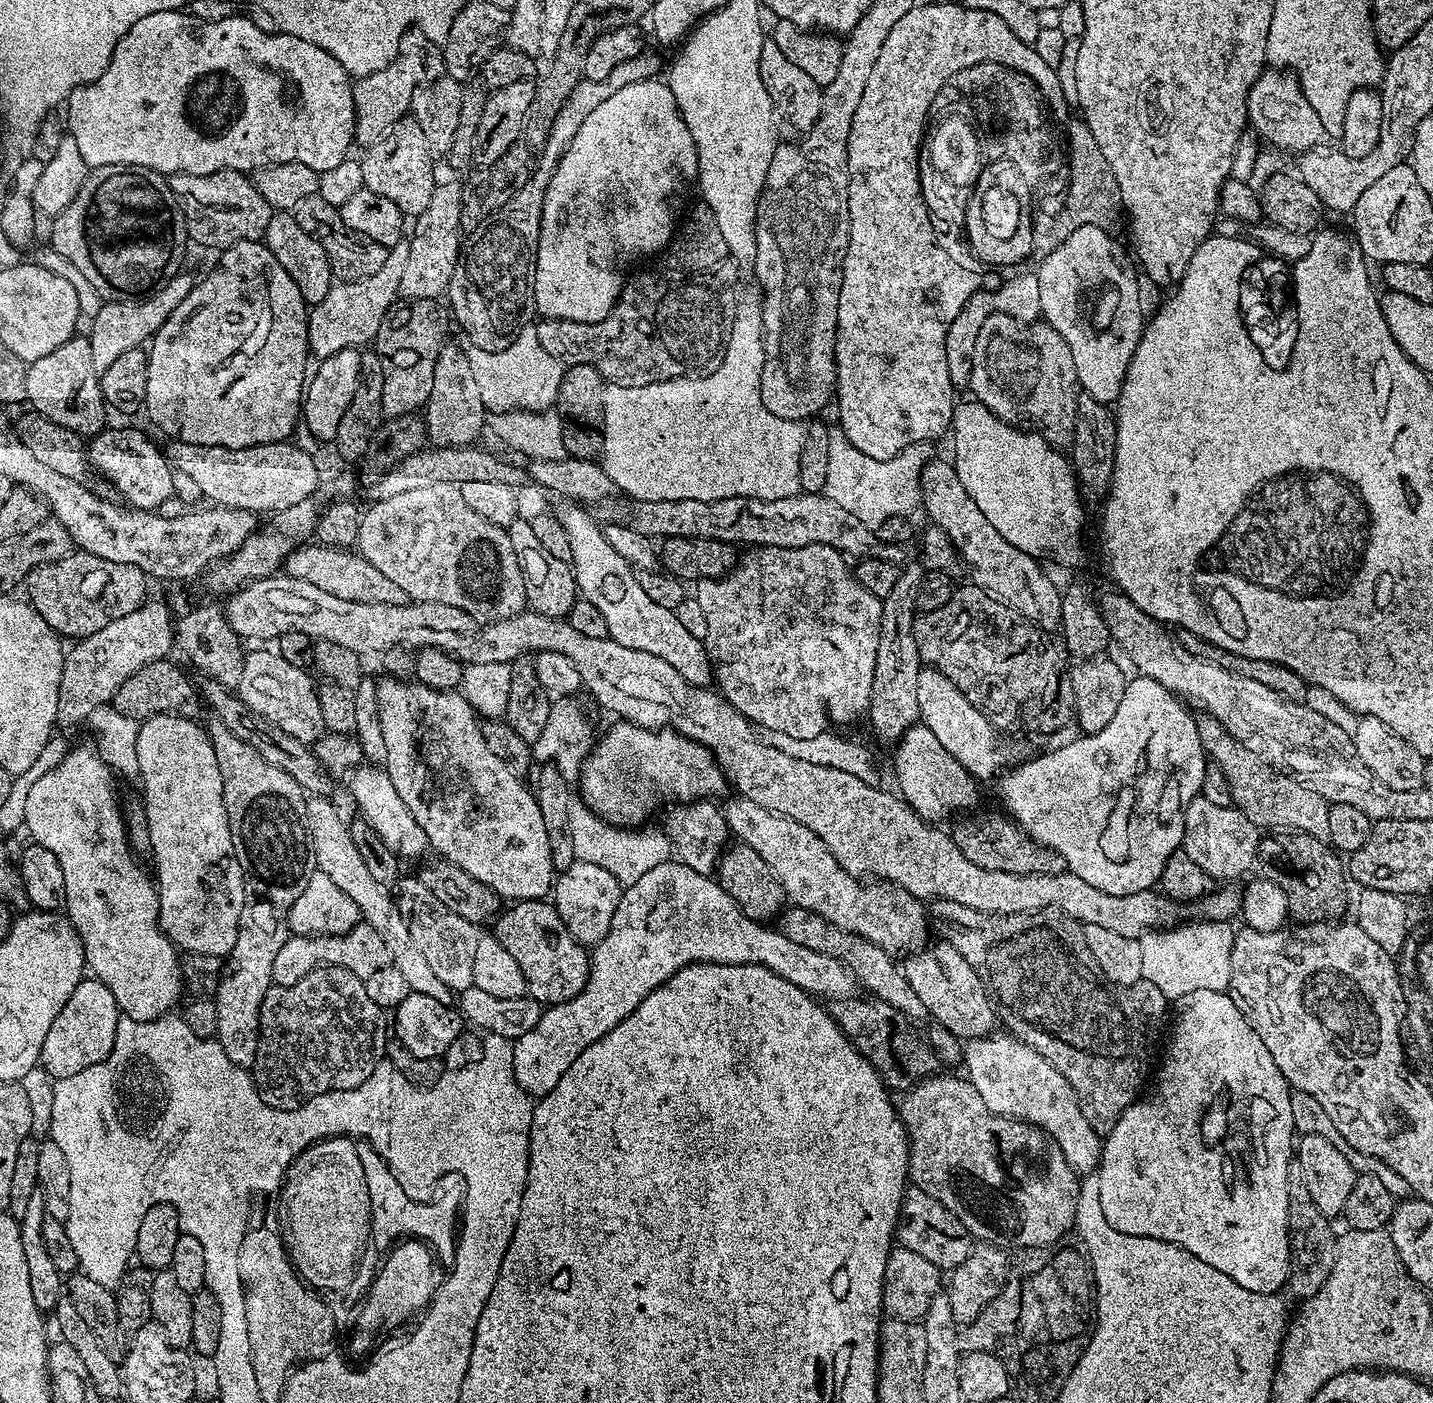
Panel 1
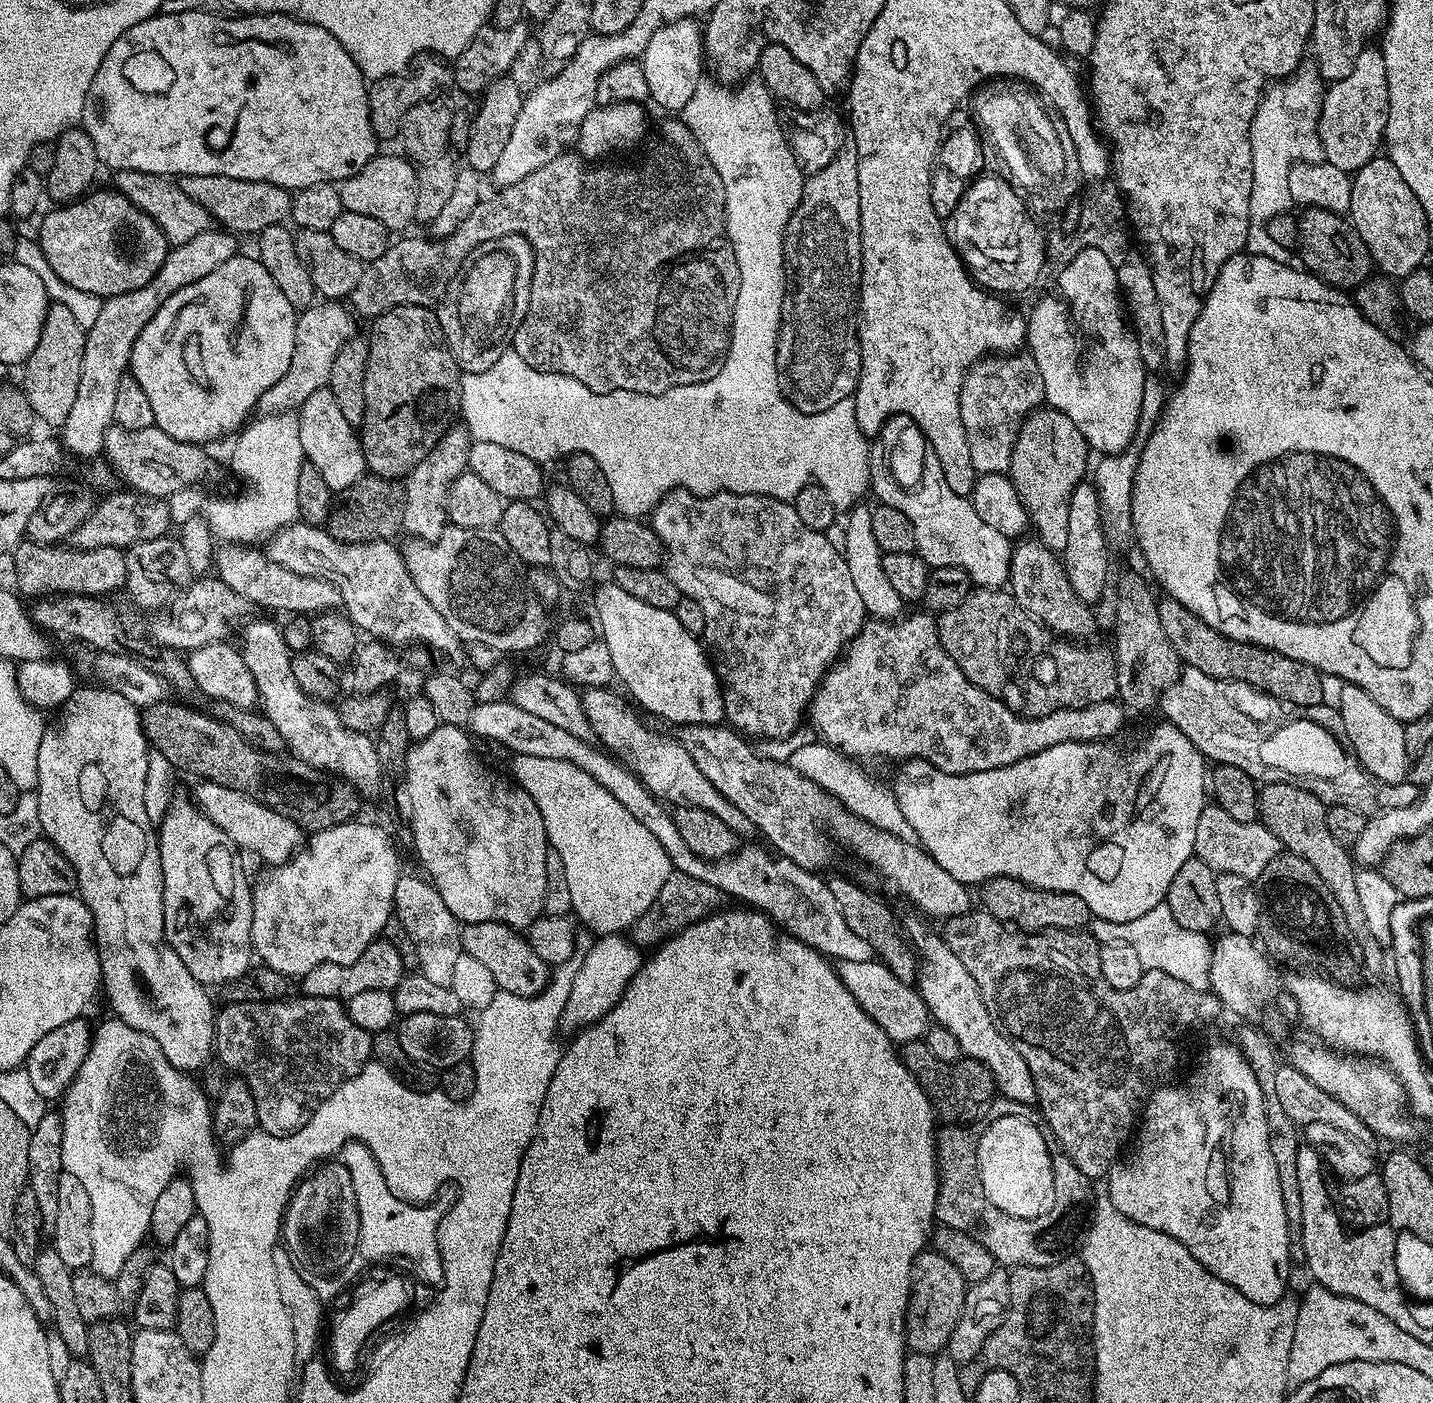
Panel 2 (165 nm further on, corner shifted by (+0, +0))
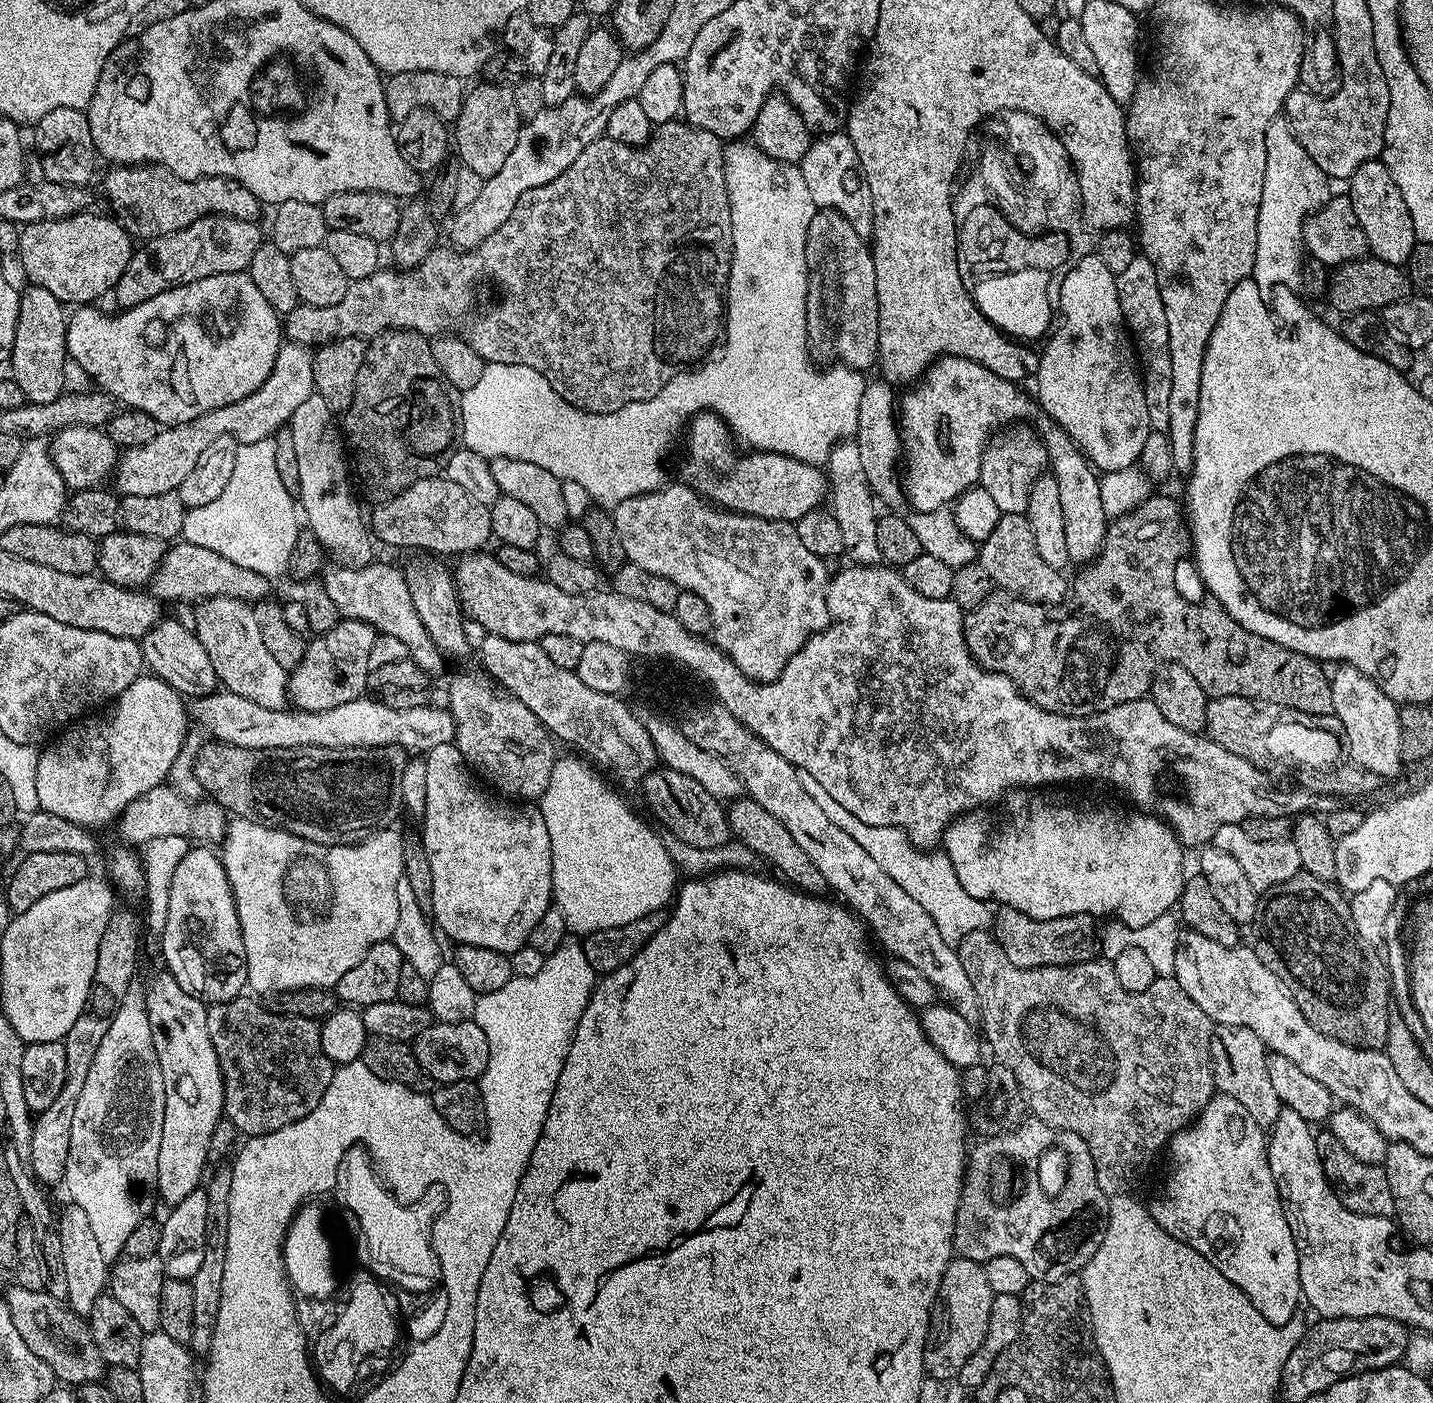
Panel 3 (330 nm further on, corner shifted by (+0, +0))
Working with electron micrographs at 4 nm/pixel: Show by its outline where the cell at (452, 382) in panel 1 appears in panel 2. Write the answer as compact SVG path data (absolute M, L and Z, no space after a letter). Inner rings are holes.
M452 426L444 433L418 466L408 473L403 481L404 486L404 526L403 531L409 537L418 540L437 540L449 527L448 495L450 486L466 471L468 466L468 451L472 445L468 429L464 426Z

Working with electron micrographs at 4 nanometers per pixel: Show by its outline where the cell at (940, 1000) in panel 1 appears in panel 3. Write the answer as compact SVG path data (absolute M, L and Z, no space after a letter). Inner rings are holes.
M737 798L727 805L726 811L729 833L739 843L745 844L751 852L755 852L757 857L763 861L769 860L789 885L795 886L801 892L819 897L823 897L829 891L826 878L822 878L822 870L818 870L818 866L810 862L806 850L802 850L802 846L794 842L790 830L786 830L786 826L782 826L782 822L778 822L778 818L774 818L774 814L766 810L766 806L751 798Z

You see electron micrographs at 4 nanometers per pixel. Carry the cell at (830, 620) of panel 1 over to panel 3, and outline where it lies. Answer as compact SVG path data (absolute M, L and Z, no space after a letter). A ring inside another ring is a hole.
M683 482L669 483L663 488L656 489L655 492L643 492L641 496L626 498L611 513L614 526L618 530L618 538L622 542L627 563L642 566L642 570L650 570L650 574L662 574L662 578L670 578L676 587L685 591L698 594L698 598L706 601L706 606L710 610L710 622L712 631L710 639L716 647L721 648L729 658L738 666L742 674L751 680L773 680L782 672L784 667L802 650L802 646L811 638L815 632L821 632L828 627L828 582L830 571L825 561L818 554L813 554L806 550L806 546L798 538L795 523L787 520L771 520L770 518L758 518L757 516L747 516L741 512L730 512L723 508L717 508L715 504L704 499L699 492L688 487Z

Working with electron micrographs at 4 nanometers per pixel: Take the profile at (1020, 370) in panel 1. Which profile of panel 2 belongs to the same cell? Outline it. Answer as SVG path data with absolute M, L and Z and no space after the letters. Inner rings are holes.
M1047 406L1041 407L1025 418L1018 438L1014 442L1010 479L1016 485L1016 490L1020 493L1025 508L1028 509L1031 525L1034 528L1036 526L1040 543L1045 544L1051 552L1063 553L1066 546L1070 527L1070 500L1076 487L1085 479L1084 471L1088 468L1088 455L1090 449L1086 438L1082 438L1082 430L1078 430L1078 426L1074 426L1074 422L1066 418L1066 414Z

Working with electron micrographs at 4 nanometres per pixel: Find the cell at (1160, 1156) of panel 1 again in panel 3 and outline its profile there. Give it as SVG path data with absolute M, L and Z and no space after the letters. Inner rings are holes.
M1217 1094L1200 1111L1199 1117L1195 1122L1175 1132L1171 1140L1168 1141L1166 1156L1172 1159L1172 1169L1168 1172L1168 1181L1164 1184L1164 1193L1153 1204L1150 1204L1154 1222L1158 1222L1158 1226L1162 1226L1162 1230L1166 1230L1166 1234L1178 1238L1178 1242L1198 1250L1198 1254L1202 1254L1202 1258L1206 1258L1218 1271L1226 1274L1226 1278L1230 1278L1230 1282L1234 1282L1234 1286L1238 1286L1238 1290L1242 1290L1242 1294L1246 1294L1246 1298L1250 1298L1250 1302L1254 1302L1254 1310L1258 1310L1258 1314L1262 1314L1262 1318L1266 1318L1266 1322L1271 1324L1290 1322L1290 1318L1297 1315L1299 1308L1296 1307L1302 1304L1300 1275L1298 1274L1298 1250L1294 1242L1292 1228L1289 1226L1288 1219L1284 1213L1284 1204L1278 1194L1278 1186L1274 1182L1274 1174L1268 1165L1268 1146L1265 1129L1258 1122L1254 1122L1254 1118L1250 1116L1247 1108L1242 1106L1237 1098Z

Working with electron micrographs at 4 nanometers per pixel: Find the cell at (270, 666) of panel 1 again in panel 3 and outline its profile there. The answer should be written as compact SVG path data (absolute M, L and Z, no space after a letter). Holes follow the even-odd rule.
M161 619L139 641L140 653L144 656L145 665L151 675L160 677L169 686L185 698L207 696L217 687L216 671L210 662L210 654L196 637L195 631L176 620Z

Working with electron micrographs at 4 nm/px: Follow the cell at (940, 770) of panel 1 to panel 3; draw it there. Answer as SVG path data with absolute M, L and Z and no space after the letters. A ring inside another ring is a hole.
M1036 790L1009 791L993 820L980 820L981 813L973 810L955 817L944 829L942 850L950 858L966 894L996 906L1022 910L1022 914L1039 920L1083 912L1097 918L1117 916L1124 928L1141 928L1177 907L1186 879L1186 848L1169 824L1151 814L1119 816L1108 808L1051 804L1040 794Z

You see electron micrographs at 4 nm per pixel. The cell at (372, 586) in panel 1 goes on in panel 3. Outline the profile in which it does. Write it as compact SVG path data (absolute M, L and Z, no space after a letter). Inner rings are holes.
M176 542L165 551L164 561L150 581L150 592L161 602L199 601L210 596L229 596L245 602L259 602L269 595L268 584L269 581L262 574L238 566L230 562L230 558L222 558L222 554L214 550L206 550L206 546Z

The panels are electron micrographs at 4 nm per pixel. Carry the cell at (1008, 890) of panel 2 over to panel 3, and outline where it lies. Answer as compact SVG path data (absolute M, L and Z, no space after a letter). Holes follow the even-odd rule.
M1007 906L997 907L994 912L995 938L1002 950L1006 950L1006 958L1010 958L1010 962L1014 962L1014 966L1019 968L1071 966L1093 959L1097 955L1096 924L1097 917L1089 912L1049 920L1030 918L1030 914L1022 914L1022 910Z

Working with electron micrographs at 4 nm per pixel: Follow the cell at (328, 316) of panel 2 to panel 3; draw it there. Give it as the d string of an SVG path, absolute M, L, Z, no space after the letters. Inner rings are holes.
M281 343L274 370L270 370L270 378L266 378L266 382L258 386L254 394L230 406L210 410L210 414L202 414L185 424L161 427L156 437L146 442L146 446L127 449L119 457L116 466L115 491L121 497L175 492L185 480L186 474L194 470L194 462L198 462L210 442L227 436L237 440L240 445L273 439L291 421L294 410L298 410L298 406L302 406L302 402L306 402L306 398L310 398L316 391L313 355L313 349L307 344Z

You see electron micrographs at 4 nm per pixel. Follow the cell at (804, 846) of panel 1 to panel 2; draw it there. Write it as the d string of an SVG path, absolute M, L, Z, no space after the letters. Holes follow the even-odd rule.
M608 688L583 689L584 713L595 737L602 740L600 742L603 747L618 755L657 800L661 802L672 800L673 805L702 806L704 810L710 810L710 814L718 814L718 818L722 818L722 822L726 822L726 826L733 828L737 834L752 832L754 827L750 818L746 818L746 814L738 806L725 798L706 778L706 774L702 774L702 770L698 770L686 746L682 746L675 735L663 736L662 733L647 728L642 721L636 720L635 714L628 709L629 701L625 700L615 696Z

